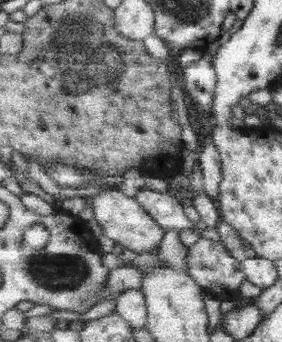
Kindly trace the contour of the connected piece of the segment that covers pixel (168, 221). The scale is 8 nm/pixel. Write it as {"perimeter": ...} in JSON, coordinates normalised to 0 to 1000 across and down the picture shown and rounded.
{"perimeter":[[[528,553],[500,556],[479,576],[525,623],[589,673],[688,670],[691,652],[670,640],[652,599],[599,561],[571,564]]]}

